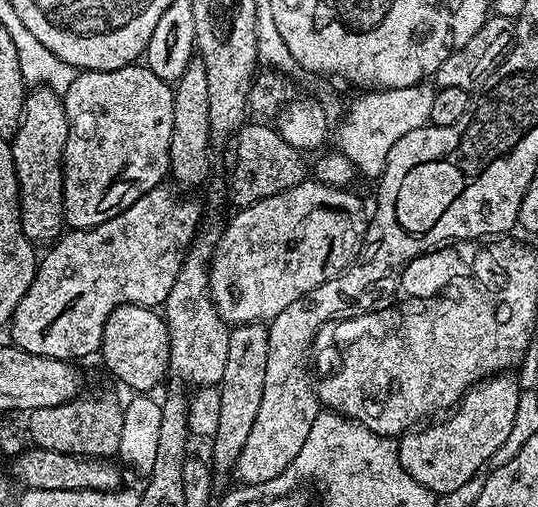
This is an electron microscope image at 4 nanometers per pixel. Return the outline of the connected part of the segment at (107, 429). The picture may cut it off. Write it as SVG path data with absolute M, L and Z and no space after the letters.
M88 396L68 400L59 406L47 406L28 413L29 436L34 445L59 454L113 458L120 450L123 431L124 407L113 396Z

